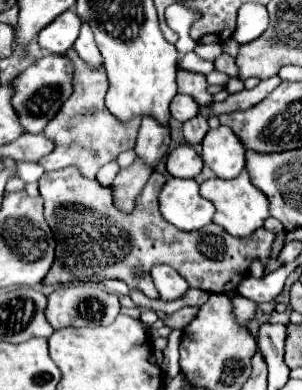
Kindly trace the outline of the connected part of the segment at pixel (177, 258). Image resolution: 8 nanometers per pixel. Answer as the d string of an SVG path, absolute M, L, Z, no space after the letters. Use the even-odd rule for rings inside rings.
M60 169L60 171L44 173L38 181L38 189L44 199L46 223L50 225L50 229L54 233L56 257L54 257L54 263L52 263L48 275L42 279L42 283L54 285L54 283L70 283L70 281L104 281L104 279L114 277L114 279L124 279L130 287L138 287L144 295L156 299L156 287L152 285L152 279L148 277L148 269L164 263L164 265L170 265L172 269L176 269L188 281L190 287L196 287L196 289L202 289L208 293L234 293L236 287L240 285L240 281L246 277L252 261L258 259L264 267L268 265L268 259L272 253L272 243L274 243L276 235L266 229L258 229L252 237L236 239L236 237L224 233L224 229L220 229L216 223L206 225L200 231L182 231L178 227L174 227L172 223L168 223L162 217L160 207L158 207L158 193L162 191L164 183L166 183L164 175L160 175L158 171L152 173L152 177L148 179L140 197L136 199L134 213L124 215L114 207L112 191L100 189L100 185L96 185L96 179L80 177L80 173L76 173L76 169ZM134 267L142 269L144 275L138 279L132 277Z

